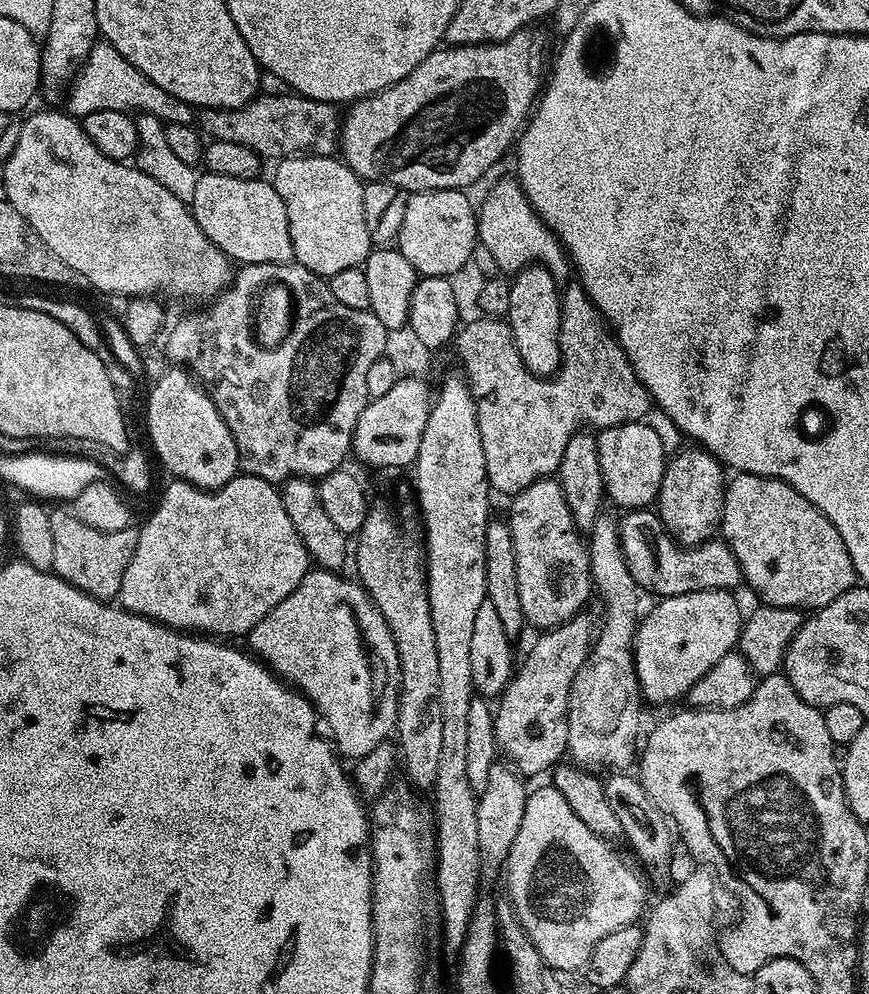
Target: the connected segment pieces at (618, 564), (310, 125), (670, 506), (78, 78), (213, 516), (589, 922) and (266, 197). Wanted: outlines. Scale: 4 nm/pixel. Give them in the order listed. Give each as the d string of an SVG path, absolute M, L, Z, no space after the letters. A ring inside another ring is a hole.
M602 512L595 519L588 533L588 545L593 587L597 595L601 594L606 610L592 652L571 688L567 718L568 754L579 767L592 770L598 766L610 766L614 770L624 770L635 763L638 754L644 706L633 652L640 621L640 589L625 564L619 521L615 515Z
M299 94L264 95L257 95L255 100L241 108L203 109L198 116L198 124L199 120L201 124L199 127L205 133L208 131L212 140L242 142L242 146L250 146L262 158L283 158L301 154L330 156L339 149L342 112L337 105L311 100Z
M688 446L685 452L669 459L664 466L658 497L658 515L664 529L685 546L702 544L717 535L724 519L725 465L700 446Z
M97 42L92 47L84 63L80 65L71 88L66 110L69 115L77 118L97 113L98 110L118 110L154 115L168 124L192 124L194 120L191 105L155 86L150 78L146 78L146 74L130 66L130 62L126 62L126 58L122 58L122 54L118 54L118 50L114 50L114 46L107 42Z
M237 474L230 482L226 482L223 488L212 490L205 490L203 488L195 488L194 485L186 483L185 480L173 479L172 485L165 490L160 496L160 505L152 512L152 517L145 522L144 528L139 529L140 537L138 538L138 546L134 550L134 558L130 558L130 566L126 566L126 574L122 574L122 586L120 587L120 594L118 597L119 607L125 608L128 612L133 612L139 616L145 616L151 620L157 620L160 624L165 624L168 628L177 628L180 632L191 632L193 634L203 634L208 638L232 638L228 636L240 636L240 638L247 637L254 626L258 626L258 622L262 622L262 618L266 618L266 614L270 614L270 610L274 610L274 606L278 606L278 602L282 602L282 598L286 598L286 594L294 594L294 590L298 586L298 582L302 582L302 578L308 571L310 571L310 557L306 546L302 542L302 538L298 534L298 530L294 530L294 522L290 522L290 514L286 514L286 506L280 497L281 489L277 485L266 482L262 478L254 478L253 476L246 476Z
M545 786L545 788L538 789L537 792L535 789L529 795L526 814L522 816L522 827L518 830L518 838L514 838L514 846L510 846L508 851L506 876L508 872L509 893L507 892L507 895L512 901L513 908L516 909L530 942L534 942L534 946L538 946L538 954L542 954L544 961L556 969L557 973L565 974L564 972L576 972L579 968L580 971L587 969L588 961L592 959L594 950L608 934L614 934L614 930L622 930L622 926L627 924L637 923L645 915L646 904L644 908L644 899L647 898L648 892L644 889L639 874L612 847L613 845L609 841L604 840L598 834L594 834L594 830L590 830L590 826L586 826L586 822L582 822L582 818L578 818L578 814L574 814L574 810L570 810L570 802L566 802L566 798L562 798L562 794L556 788Z
M205 171L197 178L190 207L202 234L237 265L287 264L293 259L286 206L267 179L230 178Z

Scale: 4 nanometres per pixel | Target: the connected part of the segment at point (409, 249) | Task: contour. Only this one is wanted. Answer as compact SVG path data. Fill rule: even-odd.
M439 188L429 192L411 193L406 202L406 219L402 221L402 230L395 243L400 249L402 258L414 266L414 270L421 277L446 276L455 277L455 272L460 272L469 266L473 259L473 252L477 248L477 209L467 200L465 193L459 188Z

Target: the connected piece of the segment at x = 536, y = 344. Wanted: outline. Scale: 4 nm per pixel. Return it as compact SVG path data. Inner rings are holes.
M529 264L510 280L510 310L506 317L512 328L512 337L522 354L522 362L535 376L551 378L562 363L560 350L560 318L562 315L562 288L543 264Z

